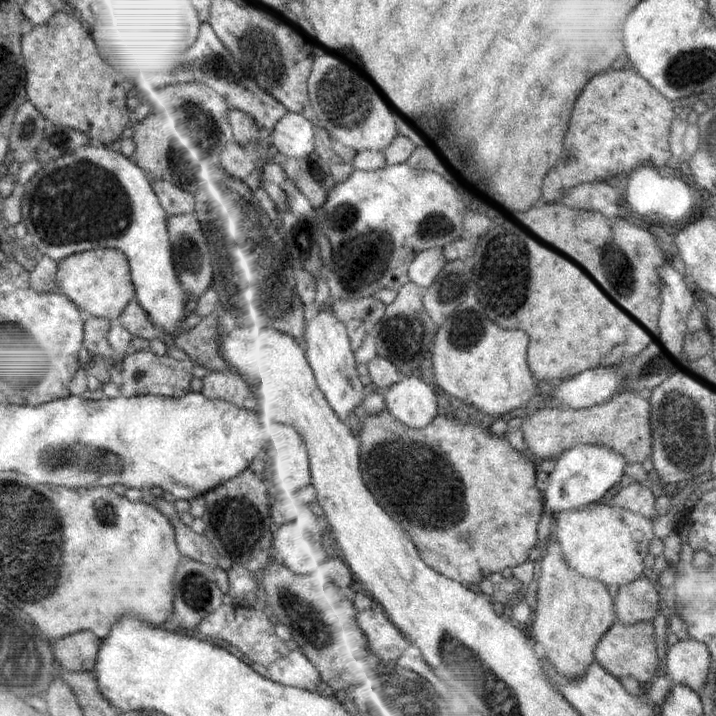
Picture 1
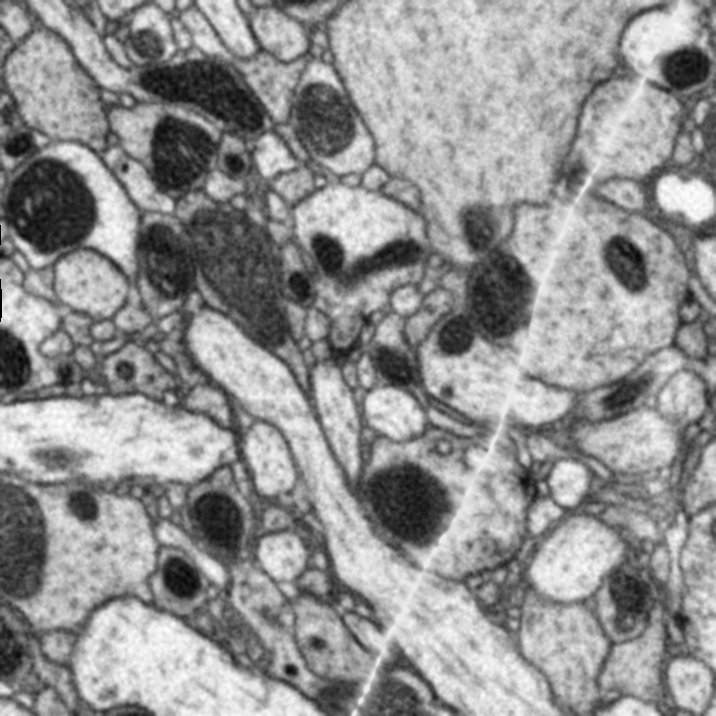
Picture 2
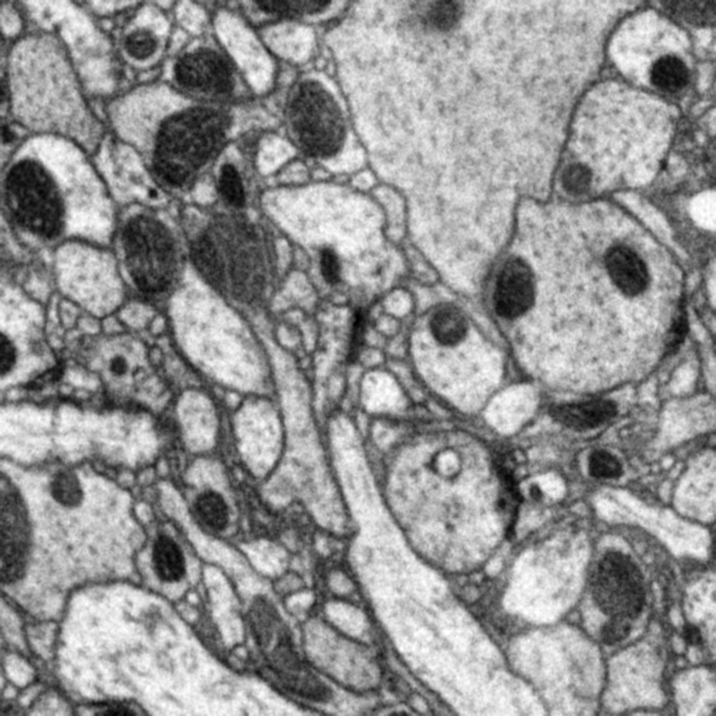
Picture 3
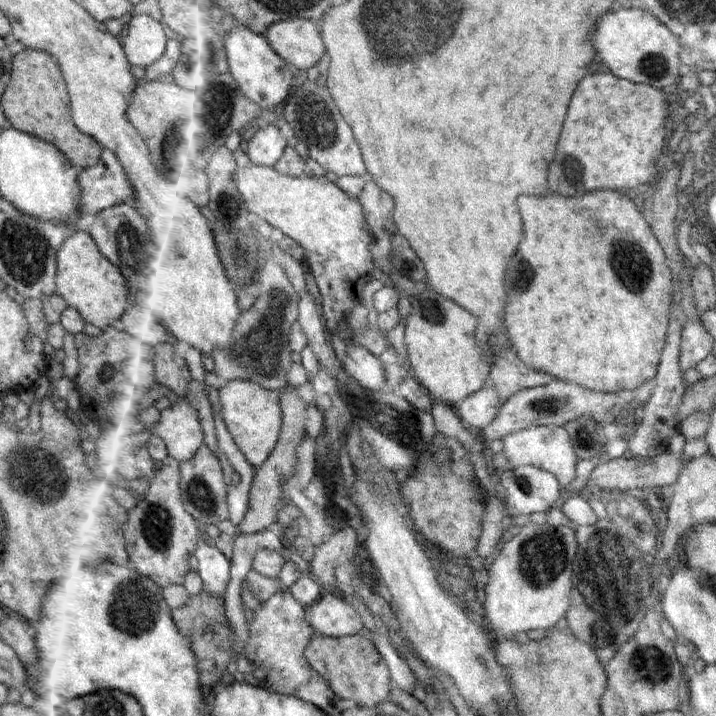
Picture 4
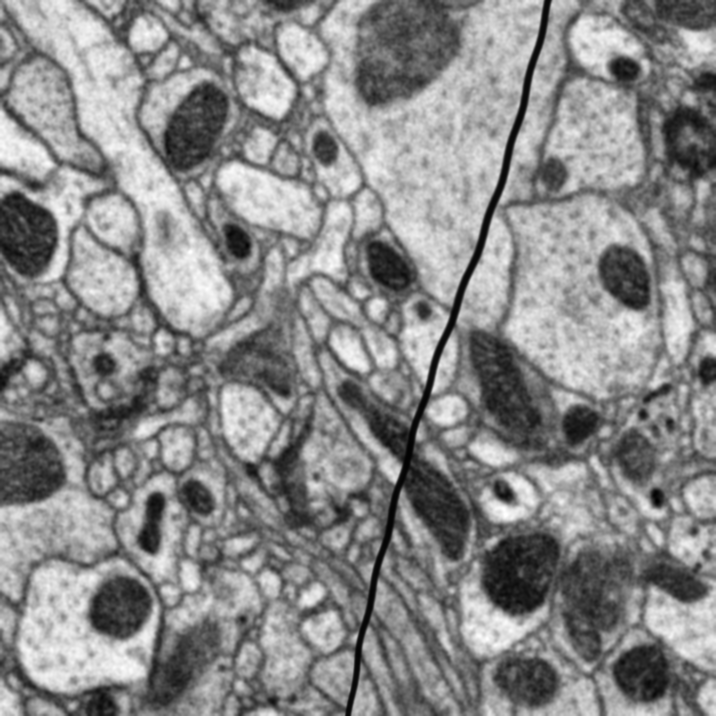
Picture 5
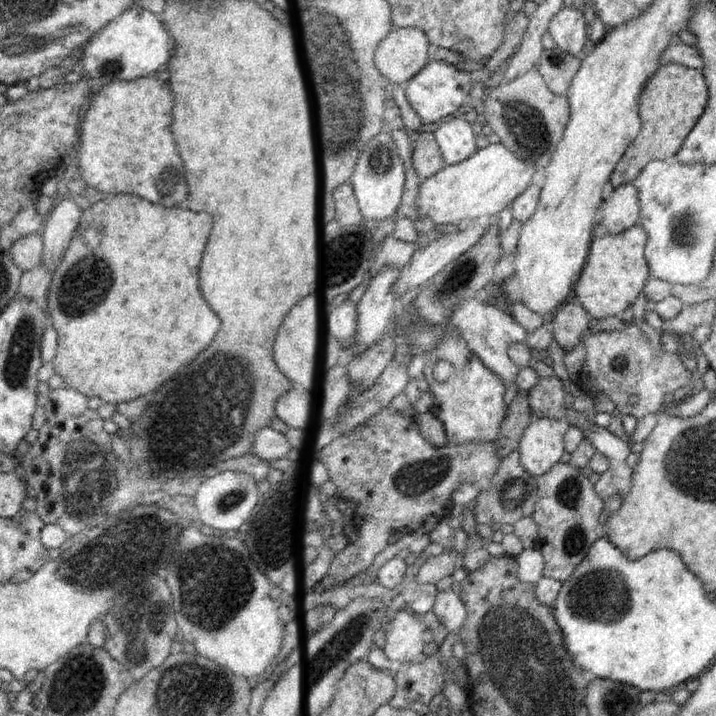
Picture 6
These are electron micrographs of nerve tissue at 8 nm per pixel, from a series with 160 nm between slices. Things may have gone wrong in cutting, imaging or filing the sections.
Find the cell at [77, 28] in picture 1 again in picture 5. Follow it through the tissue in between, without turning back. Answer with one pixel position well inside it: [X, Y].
[39, 94]

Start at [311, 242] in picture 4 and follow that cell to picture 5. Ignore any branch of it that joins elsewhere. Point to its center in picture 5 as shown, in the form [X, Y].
[263, 200]

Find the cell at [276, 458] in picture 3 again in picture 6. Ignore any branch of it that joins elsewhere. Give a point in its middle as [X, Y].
[468, 404]

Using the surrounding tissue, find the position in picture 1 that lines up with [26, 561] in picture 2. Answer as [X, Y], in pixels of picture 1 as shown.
[32, 561]

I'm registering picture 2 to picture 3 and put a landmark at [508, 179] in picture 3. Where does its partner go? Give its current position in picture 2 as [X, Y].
[506, 183]

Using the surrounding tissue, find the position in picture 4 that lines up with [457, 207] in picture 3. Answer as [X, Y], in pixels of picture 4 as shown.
[458, 201]

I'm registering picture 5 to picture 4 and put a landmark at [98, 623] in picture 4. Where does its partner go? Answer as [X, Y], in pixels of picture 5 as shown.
[100, 630]

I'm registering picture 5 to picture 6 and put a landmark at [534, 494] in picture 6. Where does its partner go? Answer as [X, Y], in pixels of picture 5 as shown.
[178, 495]

